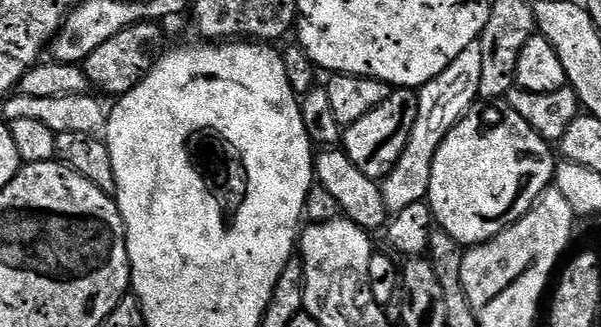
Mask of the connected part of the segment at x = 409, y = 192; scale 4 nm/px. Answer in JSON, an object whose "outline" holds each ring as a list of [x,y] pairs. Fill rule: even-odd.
{"outline":[[[478,42],[468,45],[468,49],[464,49],[464,53],[460,53],[460,57],[456,57],[456,61],[452,61],[444,73],[440,73],[418,91],[418,112],[416,125],[412,125],[412,137],[408,137],[408,145],[404,145],[400,161],[396,161],[396,165],[380,183],[387,212],[399,211],[427,198],[436,149],[440,149],[447,133],[462,120],[469,107],[478,99],[481,64]]]}

